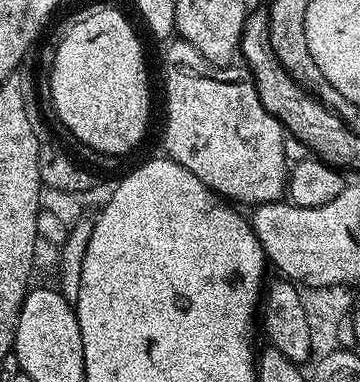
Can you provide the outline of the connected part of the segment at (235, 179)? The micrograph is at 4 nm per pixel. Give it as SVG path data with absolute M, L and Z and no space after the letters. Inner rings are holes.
M172 40L165 46L168 46L164 50L164 94L168 97L164 146L168 149L165 150L167 157L198 176L202 184L209 186L229 203L255 208L281 201L288 188L290 173L290 163L284 151L286 131L277 118L262 108L252 75L240 64L210 64L210 60L206 60L186 41Z

